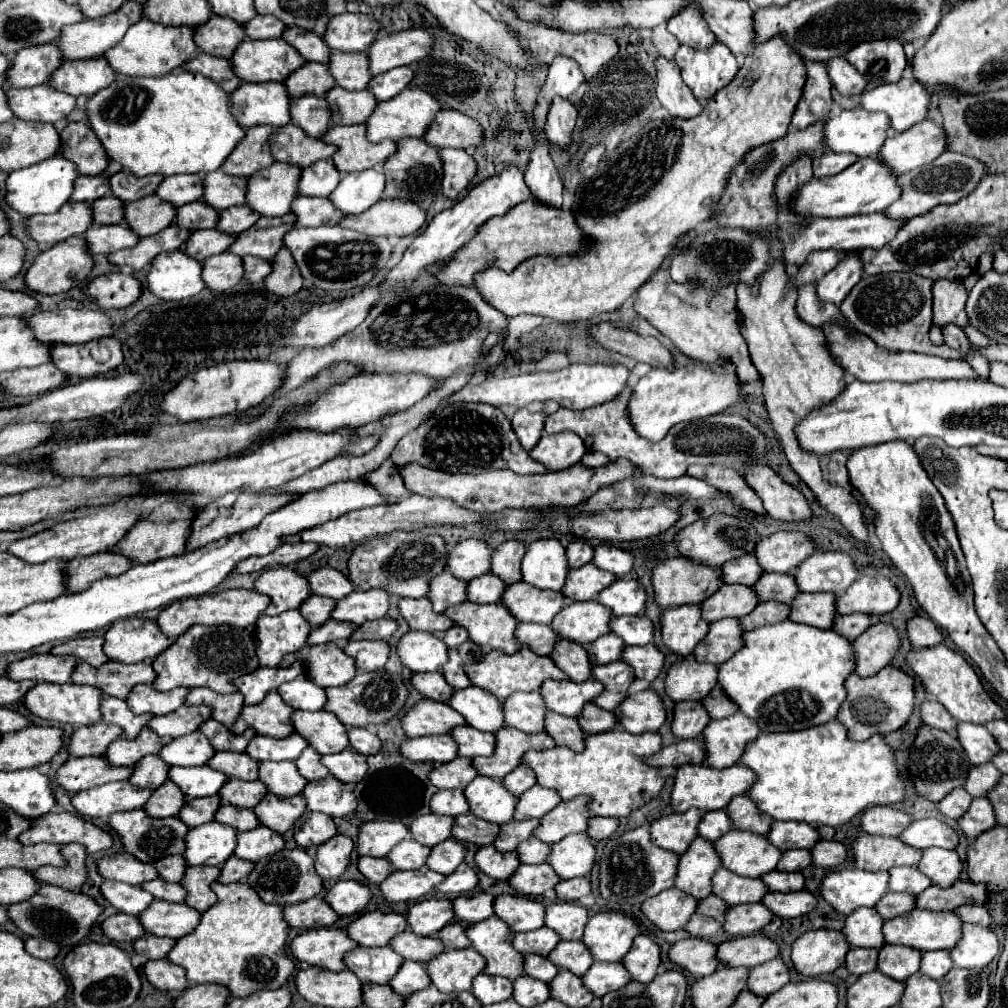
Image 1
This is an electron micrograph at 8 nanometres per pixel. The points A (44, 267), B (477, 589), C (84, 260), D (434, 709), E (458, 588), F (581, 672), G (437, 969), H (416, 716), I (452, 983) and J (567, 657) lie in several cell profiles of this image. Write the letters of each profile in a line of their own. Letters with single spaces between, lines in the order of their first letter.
A C
B
D H
E
F J
G I

